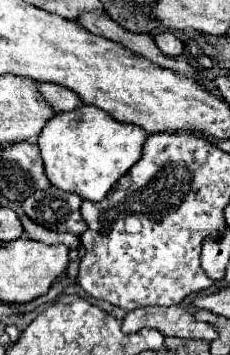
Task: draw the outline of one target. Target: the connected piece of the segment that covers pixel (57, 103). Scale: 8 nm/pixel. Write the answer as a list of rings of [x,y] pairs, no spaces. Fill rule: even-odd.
[[[39,83],[39,91],[41,91],[43,99],[45,99],[55,111],[77,109],[77,107],[83,103],[83,101],[79,101],[79,97],[75,97],[75,93],[71,93],[69,89],[63,89],[63,85]]]

